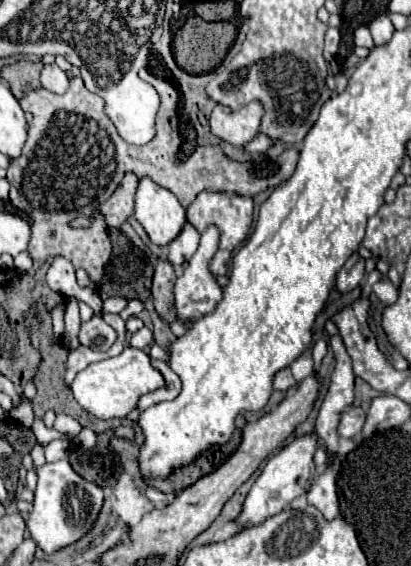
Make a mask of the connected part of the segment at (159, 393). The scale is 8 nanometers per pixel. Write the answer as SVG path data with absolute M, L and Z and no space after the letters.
M153 359L153 365L163 373L167 385L165 385L163 389L157 389L157 391L153 391L153 393L143 395L143 397L139 399L139 409L147 409L147 407L151 407L151 405L155 405L155 403L161 403L161 401L171 401L171 399L175 399L175 397L181 393L181 381L179 381L177 373L175 373L165 361L155 361L155 359Z

